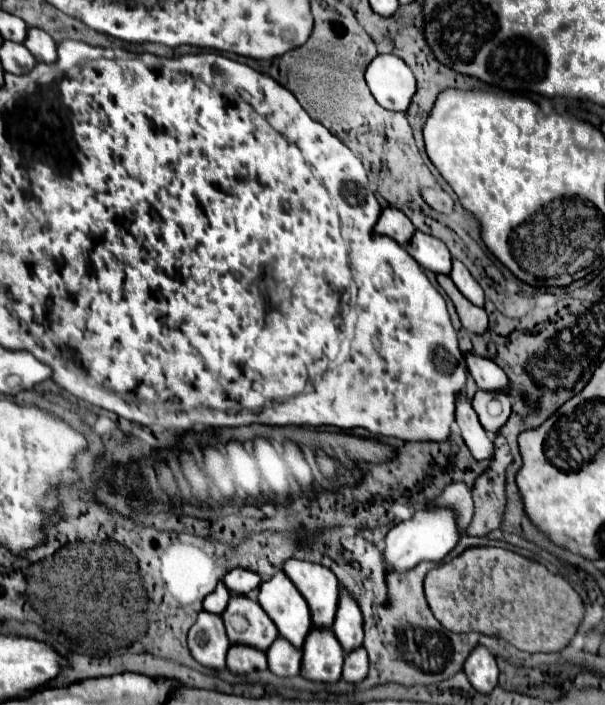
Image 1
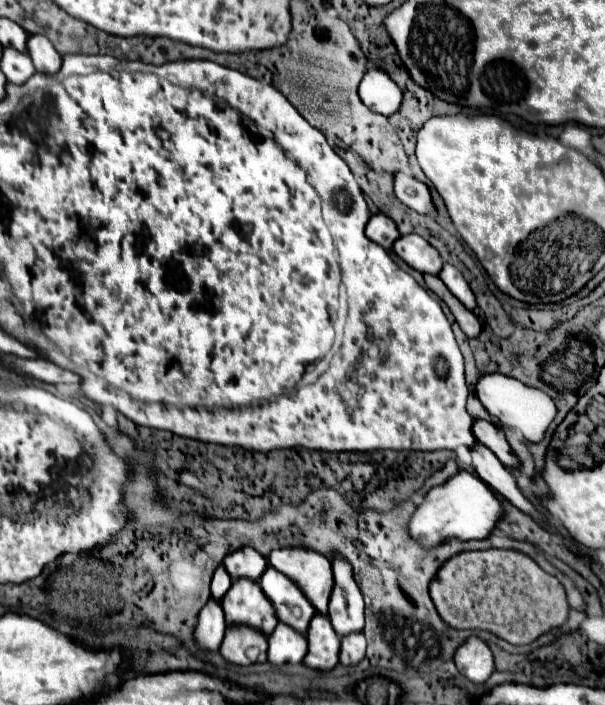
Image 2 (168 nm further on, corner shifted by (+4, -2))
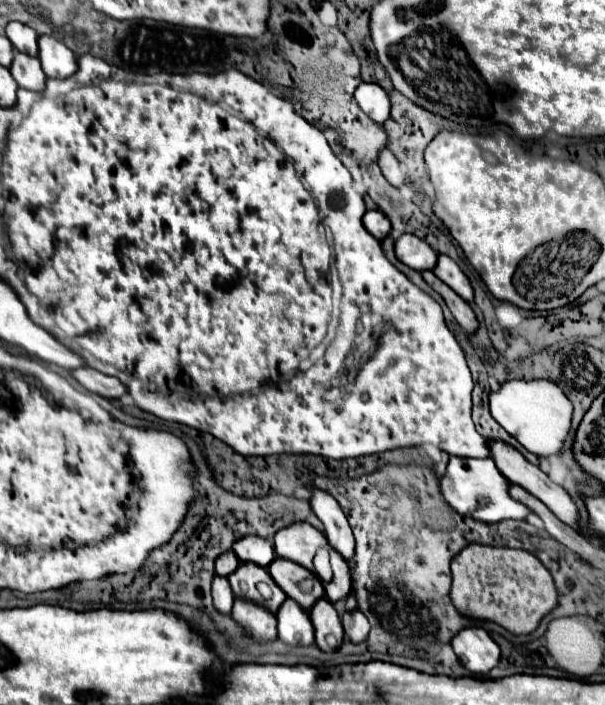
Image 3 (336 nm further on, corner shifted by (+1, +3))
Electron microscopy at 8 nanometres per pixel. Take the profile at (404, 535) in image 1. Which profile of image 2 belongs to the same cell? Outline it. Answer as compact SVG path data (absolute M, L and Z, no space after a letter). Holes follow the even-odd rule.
M459 470L445 484L435 486L427 492L421 506L417 506L409 522L409 532L415 540L419 540L427 548L441 544L447 538L483 540L491 536L491 532L495 530L497 522L503 516L505 516L503 504L501 500L495 498L495 494L487 488L487 484L483 484L483 480L479 480L473 472Z

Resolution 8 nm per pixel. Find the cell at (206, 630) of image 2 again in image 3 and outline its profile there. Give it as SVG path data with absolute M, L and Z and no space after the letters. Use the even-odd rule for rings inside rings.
M214 577L212 581L212 599L214 599L214 607L222 613L222 615L230 615L232 611L232 603L234 603L234 595L230 589L230 583L226 577Z

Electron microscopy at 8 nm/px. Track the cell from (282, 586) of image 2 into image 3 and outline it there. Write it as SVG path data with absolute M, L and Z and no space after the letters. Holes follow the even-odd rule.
M276 557L268 571L278 587L306 611L310 611L310 607L314 607L314 603L324 597L322 581L294 561Z

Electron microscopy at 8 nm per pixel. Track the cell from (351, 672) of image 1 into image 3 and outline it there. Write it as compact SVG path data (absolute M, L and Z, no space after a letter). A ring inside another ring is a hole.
M352 611L342 615L342 625L344 625L344 633L352 643L364 643L368 639L368 631L370 631L370 623L368 619L362 615L362 611Z

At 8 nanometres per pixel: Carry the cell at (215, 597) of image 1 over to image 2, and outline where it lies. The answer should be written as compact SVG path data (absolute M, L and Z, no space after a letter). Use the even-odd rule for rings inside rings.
M219 564L219 568L217 568L215 574L213 574L213 582L211 582L211 596L217 598L217 600L221 600L221 598L225 596L225 592L229 590L231 582L233 582L233 580L231 580L231 576L227 574L225 566Z

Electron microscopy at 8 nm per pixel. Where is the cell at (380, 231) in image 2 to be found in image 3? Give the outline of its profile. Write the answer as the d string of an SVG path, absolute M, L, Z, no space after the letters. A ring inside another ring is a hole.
M366 211L364 215L364 227L368 229L368 233L372 233L376 239L384 239L390 235L392 227L390 227L390 221L386 219L386 215L382 211Z

